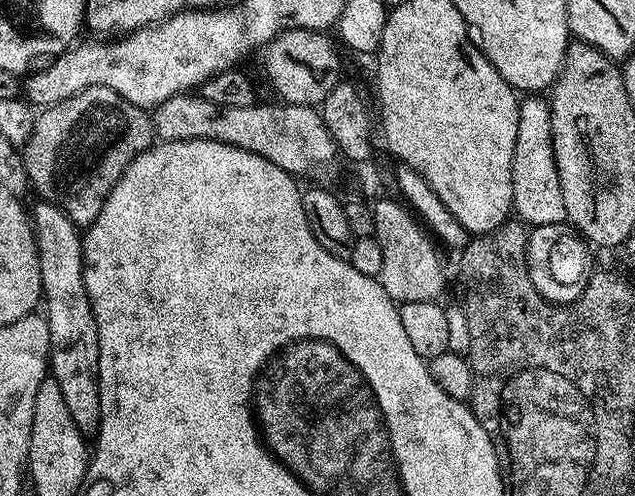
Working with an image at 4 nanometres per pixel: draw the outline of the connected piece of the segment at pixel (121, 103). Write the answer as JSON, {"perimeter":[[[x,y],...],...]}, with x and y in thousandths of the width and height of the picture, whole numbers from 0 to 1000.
{"perimeter":[[[139,175],[94,208],[71,214],[55,234],[47,278],[31,306],[47,363],[46,379],[52,387],[55,381],[65,403],[91,413],[117,454],[134,458],[157,433],[176,377],[183,377],[198,339],[244,284],[243,246],[231,222],[202,208],[202,200],[183,192],[183,183],[170,175]]]}

